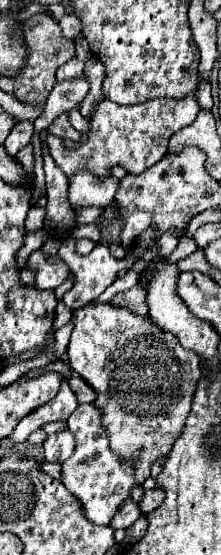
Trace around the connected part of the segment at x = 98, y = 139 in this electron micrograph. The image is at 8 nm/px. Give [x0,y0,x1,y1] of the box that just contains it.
[47,90,201,182]

